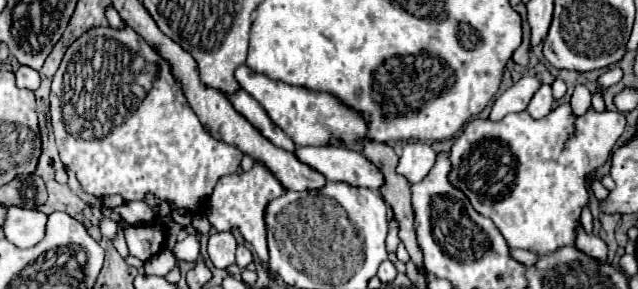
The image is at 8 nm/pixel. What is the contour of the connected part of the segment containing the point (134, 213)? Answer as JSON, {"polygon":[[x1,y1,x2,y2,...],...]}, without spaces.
{"polygon":[[123,203,119,207,115,207,117,213,121,213,123,221,127,225,151,225,155,223,157,215,153,213,153,209,147,203]]}

